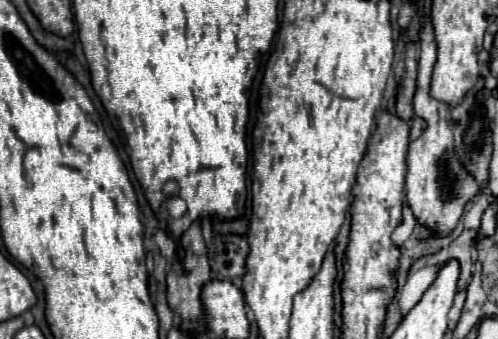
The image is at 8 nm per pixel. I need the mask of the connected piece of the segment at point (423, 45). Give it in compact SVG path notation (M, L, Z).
M422 17L420 23L422 29L420 29L420 57L418 57L418 85L414 95L414 113L426 121L426 129L408 147L408 175L406 175L408 205L412 207L414 217L420 223L434 227L438 235L446 235L456 227L466 201L470 201L478 193L478 183L474 181L474 177L466 173L466 169L458 163L454 155L454 141L448 119L450 105L430 97L432 69L436 65L436 41L430 17Z

